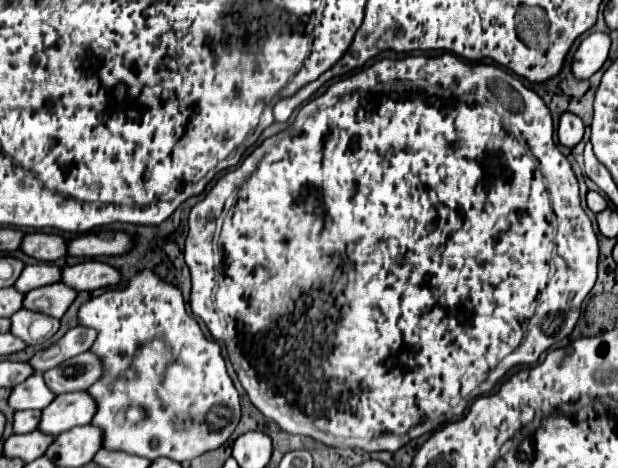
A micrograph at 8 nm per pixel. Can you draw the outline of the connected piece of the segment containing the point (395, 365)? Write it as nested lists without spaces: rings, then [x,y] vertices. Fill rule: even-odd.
[[[444,53],[444,55],[440,55],[440,57],[424,57],[424,55],[418,55],[418,57],[404,57],[404,59],[380,59],[380,61],[376,61],[376,63],[374,63],[374,65],[370,65],[370,67],[366,67],[366,69],[362,69],[362,71],[358,71],[358,73],[354,73],[354,75],[350,75],[350,77],[346,77],[346,79],[340,79],[340,81],[336,81],[336,83],[332,83],[332,85],[330,85],[330,87],[328,87],[328,89],[326,89],[326,93],[324,93],[324,95],[320,95],[320,97],[316,97],[316,99],[312,99],[312,101],[308,101],[308,103],[306,103],[306,105],[304,105],[304,107],[300,107],[300,111],[298,111],[298,115],[296,115],[296,119],[294,119],[294,123],[292,123],[292,125],[290,125],[290,127],[288,127],[288,129],[286,129],[286,131],[282,131],[282,133],[278,133],[278,135],[274,135],[274,137],[270,137],[270,139],[266,139],[266,141],[264,141],[264,143],[262,143],[262,145],[260,145],[260,147],[256,147],[256,149],[254,149],[254,151],[252,151],[252,153],[250,153],[250,157],[246,157],[246,159],[244,159],[244,163],[242,163],[242,165],[238,165],[238,167],[236,167],[236,169],[232,169],[232,171],[228,171],[228,173],[226,173],[226,175],[224,175],[224,177],[220,177],[220,179],[218,179],[218,183],[216,183],[216,185],[214,185],[214,187],[212,187],[212,189],[210,189],[210,193],[208,193],[208,195],[206,195],[206,197],[204,197],[204,201],[200,201],[200,203],[198,203],[198,205],[196,205],[196,207],[192,207],[192,211],[190,211],[190,214],[189,214],[189,217],[188,217],[188,237],[186,237],[186,247],[184,247],[184,257],[186,257],[186,265],[188,265],[188,269],[189,269],[189,271],[190,271],[190,275],[192,275],[192,293],[190,293],[190,298],[189,298],[189,304],[190,304],[190,307],[192,307],[192,313],[194,313],[194,315],[196,315],[196,317],[200,317],[200,319],[202,319],[202,321],[204,321],[204,323],[206,323],[206,327],[208,327],[208,331],[210,331],[210,335],[212,335],[212,337],[214,337],[214,339],[216,339],[216,341],[222,341],[222,343],[224,343],[224,345],[226,345],[226,351],[228,351],[228,357],[230,357],[230,361],[232,361],[232,367],[234,367],[234,369],[236,369],[236,373],[238,373],[238,379],[240,379],[240,383],[242,383],[242,387],[244,387],[244,389],[246,389],[246,393],[248,393],[248,397],[250,397],[250,401],[252,401],[252,405],[254,405],[254,407],[256,407],[256,409],[260,409],[260,411],[262,411],[262,413],[264,413],[264,415],[266,415],[266,417],[268,417],[268,419],[272,419],[272,421],[276,421],[276,423],[278,423],[278,425],[280,425],[280,427],[282,427],[282,429],[284,429],[284,431],[286,431],[286,433],[294,433],[294,435],[308,435],[308,437],[312,437],[312,439],[316,439],[316,441],[320,441],[320,443],[324,443],[324,445],[330,445],[330,447],[352,447],[352,449],[354,449],[354,447],[358,447],[358,449],[364,449],[364,451],[396,451],[396,449],[400,449],[400,447],[404,447],[404,445],[406,445],[406,443],[410,443],[410,441],[412,441],[412,439],[416,439],[416,437],[420,437],[420,435],[424,435],[424,433],[432,433],[432,431],[434,431],[434,429],[440,429],[440,427],[442,427],[442,425],[446,425],[446,423],[448,423],[448,421],[450,421],[450,419],[452,419],[452,421],[454,421],[454,419],[458,419],[458,417],[460,417],[460,415],[462,415],[462,413],[464,413],[464,411],[466,411],[466,407],[468,407],[468,405],[470,405],[470,403],[472,403],[472,401],[474,401],[474,397],[478,397],[478,395],[484,395],[484,393],[488,393],[488,391],[490,391],[490,389],[492,389],[492,387],[494,387],[494,385],[496,385],[496,381],[498,381],[498,379],[500,379],[500,377],[504,377],[504,375],[506,375],[506,373],[508,373],[508,371],[510,371],[510,369],[512,369],[512,367],[516,367],[516,365],[532,365],[532,363],[536,363],[536,361],[538,361],[538,357],[540,357],[540,355],[542,355],[542,353],[544,353],[544,351],[546,351],[546,349],[548,349],[548,347],[552,347],[552,345],[556,345],[556,343],[560,343],[560,341],[562,341],[562,339],[566,339],[566,337],[568,337],[568,335],[570,335],[570,333],[572,333],[572,329],[574,329],[574,325],[576,325],[576,321],[578,321],[578,317],[580,317],[580,307],[582,307],[582,301],[584,301],[584,299],[586,299],[586,295],[588,295],[588,293],[590,293],[590,289],[592,289],[592,287],[594,287],[594,283],[596,283],[596,265],[598,265],[598,239],[596,239],[596,233],[594,233],[594,229],[592,229],[592,223],[590,223],[590,219],[588,219],[588,215],[586,215],[586,213],[584,213],[584,209],[582,209],[582,205],[580,205],[580,193],[578,193],[578,181],[576,181],[576,175],[574,175],[574,171],[572,171],[572,167],[570,167],[570,163],[568,163],[568,159],[566,159],[566,157],[564,157],[564,155],[562,155],[562,153],[560,153],[560,151],[558,151],[558,147],[556,147],[556,143],[554,143],[554,141],[552,141],[552,137],[554,137],[554,121],[552,121],[552,115],[550,115],[550,109],[548,109],[548,107],[546,107],[546,105],[544,105],[544,101],[542,101],[542,99],[540,99],[540,97],[538,97],[538,95],[536,95],[536,93],[534,93],[534,91],[532,91],[532,89],[528,89],[528,87],[524,87],[524,85],[522,85],[522,81],[520,81],[520,79],[518,79],[518,77],[514,77],[514,75],[510,75],[510,73],[508,73],[508,71],[504,71],[504,69],[502,69],[502,67],[496,67],[496,65],[478,65],[478,63],[468,63],[468,61],[464,61],[464,59],[460,59],[460,57],[456,57],[456,55],[452,55],[452,53]],[[232,195],[236,195],[236,197],[234,197],[234,205],[232,205],[232,207],[230,207],[230,211],[228,211],[228,213],[226,213],[226,217],[224,217],[224,225],[222,225],[222,233],[220,233],[220,237],[218,237],[218,243],[216,243],[216,247],[218,247],[218,251],[216,251],[216,249],[214,249],[214,243],[212,243],[212,239],[214,239],[214,235],[216,235],[216,233],[214,233],[214,229],[216,229],[216,219],[218,219],[218,217],[220,217],[220,213],[222,213],[222,209],[224,209],[224,203],[226,203],[226,199],[228,199],[228,197],[232,197]],[[316,281],[320,281],[320,289],[318,289],[318,291],[312,291],[312,287],[314,287],[314,283],[316,283]]]

